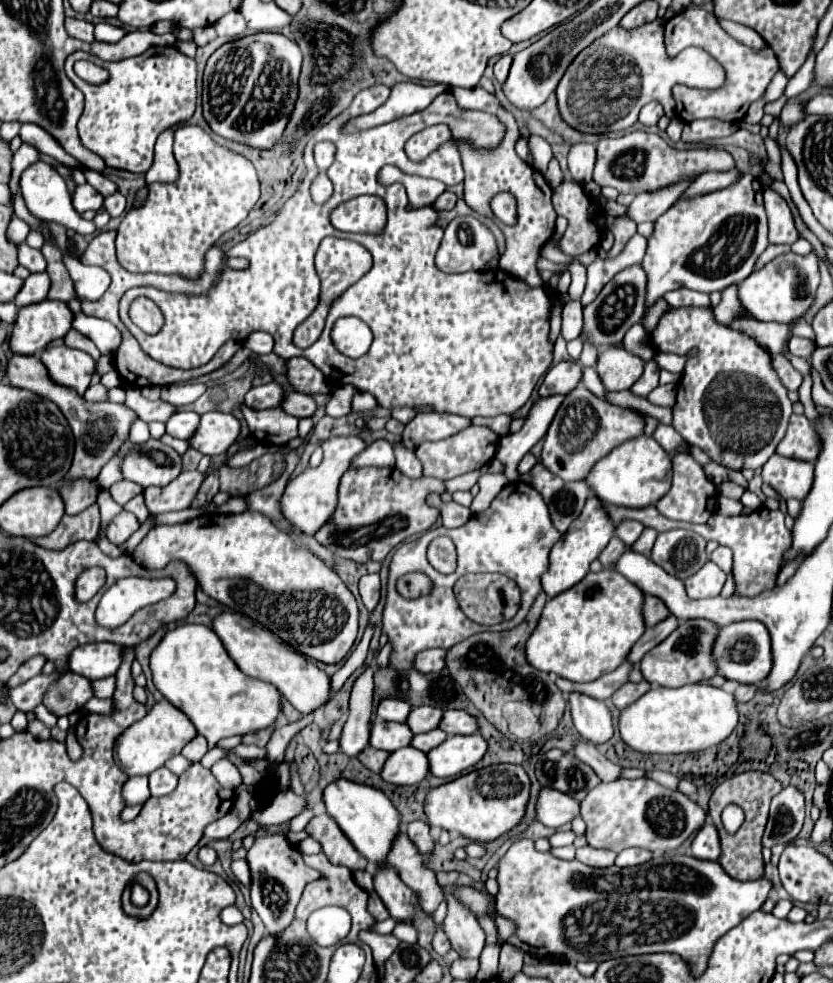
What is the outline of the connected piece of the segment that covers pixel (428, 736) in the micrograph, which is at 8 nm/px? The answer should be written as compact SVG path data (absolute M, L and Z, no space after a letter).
M437 729L437 731L429 731L429 733L425 733L425 735L415 735L413 737L413 747L415 749L419 749L419 751L431 751L431 749L435 749L437 745L441 745L443 741L445 741L445 731L441 731L441 729Z

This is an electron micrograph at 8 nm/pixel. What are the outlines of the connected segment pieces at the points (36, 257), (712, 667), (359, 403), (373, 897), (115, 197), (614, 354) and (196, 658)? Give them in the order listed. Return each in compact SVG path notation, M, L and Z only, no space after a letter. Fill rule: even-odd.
M27 243L19 245L19 265L27 267L31 273L45 269L45 257L39 249L31 249Z
M689 619L681 625L655 649L651 649L639 663L643 677L651 685L663 687L681 687L687 683L703 683L717 675L717 663L713 659L713 645L719 635L719 625L707 619Z
M357 391L351 405L353 405L353 411L361 411L363 413L363 411L371 411L377 405L377 401L373 399L373 395L363 393L363 391Z
M375 891L369 893L369 899L367 899L367 911L373 915L375 921L389 919L389 911L387 911L387 907L383 905L383 901L379 899L379 895L377 895Z
M113 193L111 197L105 197L103 207L105 211L109 211L111 217L119 217L125 211L125 197L121 193Z
M607 347L597 361L597 373L607 391L625 391L643 375L645 363L623 347Z
M179 625L167 631L163 641L151 653L151 673L153 673L155 687L165 695L169 703L173 703L189 717L195 729L201 735L205 735L209 747L213 747L223 737L247 735L267 729L281 715L281 693L273 685L241 673L241 669L233 663L233 659L225 651L217 633L205 625Z

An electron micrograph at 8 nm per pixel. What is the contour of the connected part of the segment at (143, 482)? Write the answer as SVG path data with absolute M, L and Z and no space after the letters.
M149 439L143 445L131 445L125 441L121 453L125 455L125 479L135 481L141 487L165 487L183 471L183 457L157 439Z

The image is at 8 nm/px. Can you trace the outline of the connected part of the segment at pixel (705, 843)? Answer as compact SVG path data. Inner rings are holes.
M707 823L693 839L691 843L691 855L695 859L705 859L705 861L717 861L721 855L721 843L717 829L713 823Z

